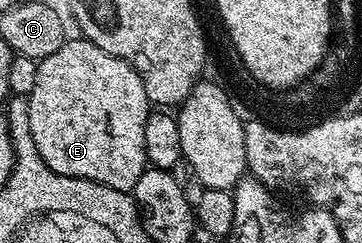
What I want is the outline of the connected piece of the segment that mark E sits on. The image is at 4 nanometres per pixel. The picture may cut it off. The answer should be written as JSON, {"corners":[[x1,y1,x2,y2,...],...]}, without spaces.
{"corners":[[68,40,56,53,43,58,37,67,37,83,25,98,29,111,29,131,37,147,37,155,45,159,45,167,57,175,89,179,122,193,131,193,143,170,148,168,145,155,145,123,149,102,143,81,127,61,101,51,92,41]]}

